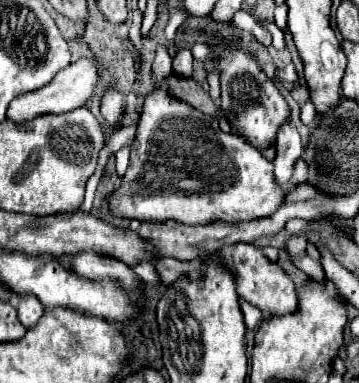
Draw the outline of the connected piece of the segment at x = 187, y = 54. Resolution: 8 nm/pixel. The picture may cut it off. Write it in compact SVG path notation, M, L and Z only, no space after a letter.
M180 49L178 55L174 57L174 67L172 67L172 71L174 71L176 75L180 75L180 77L190 77L190 75L192 75L192 61L194 61L192 51L190 51L190 49Z

